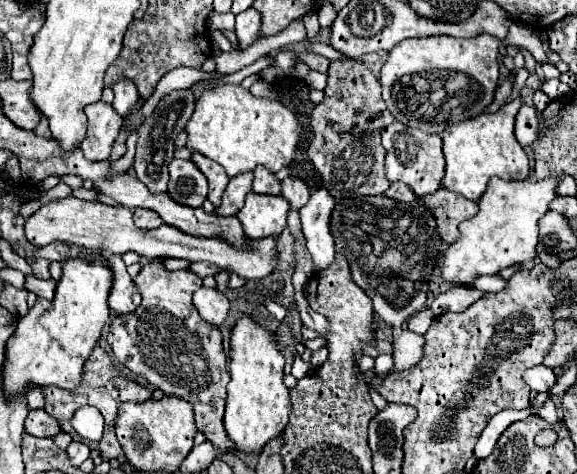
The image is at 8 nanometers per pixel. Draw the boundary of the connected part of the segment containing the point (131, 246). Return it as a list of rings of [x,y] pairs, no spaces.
[[[68,196],[64,200],[54,200],[48,204],[42,204],[28,220],[26,220],[26,238],[34,246],[46,246],[50,242],[66,242],[74,244],[86,250],[100,250],[106,256],[112,254],[124,254],[128,250],[148,258],[158,260],[162,258],[186,258],[192,262],[204,260],[210,264],[216,264],[222,270],[236,272],[242,278],[264,278],[268,276],[276,266],[276,240],[274,238],[262,238],[262,240],[250,240],[250,250],[238,250],[230,248],[224,240],[218,238],[196,238],[190,234],[180,232],[178,228],[170,228],[168,224],[162,224],[154,232],[142,232],[132,222],[132,210],[116,204],[106,206],[98,200],[78,200],[74,196]]]

